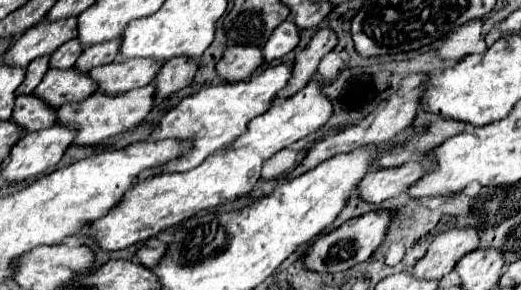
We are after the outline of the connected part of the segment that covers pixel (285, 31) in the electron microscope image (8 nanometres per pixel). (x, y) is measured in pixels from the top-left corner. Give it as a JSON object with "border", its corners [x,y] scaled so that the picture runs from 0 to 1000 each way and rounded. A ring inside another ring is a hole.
{"border":[[[545,69],[518,124],[518,138],[511,145],[511,159],[503,166],[507,172],[507,207],[511,214],[522,214],[530,200],[541,200],[549,193],[553,179],[560,179],[568,166],[568,152],[576,145],[576,97],[557,76],[557,69]]]}

